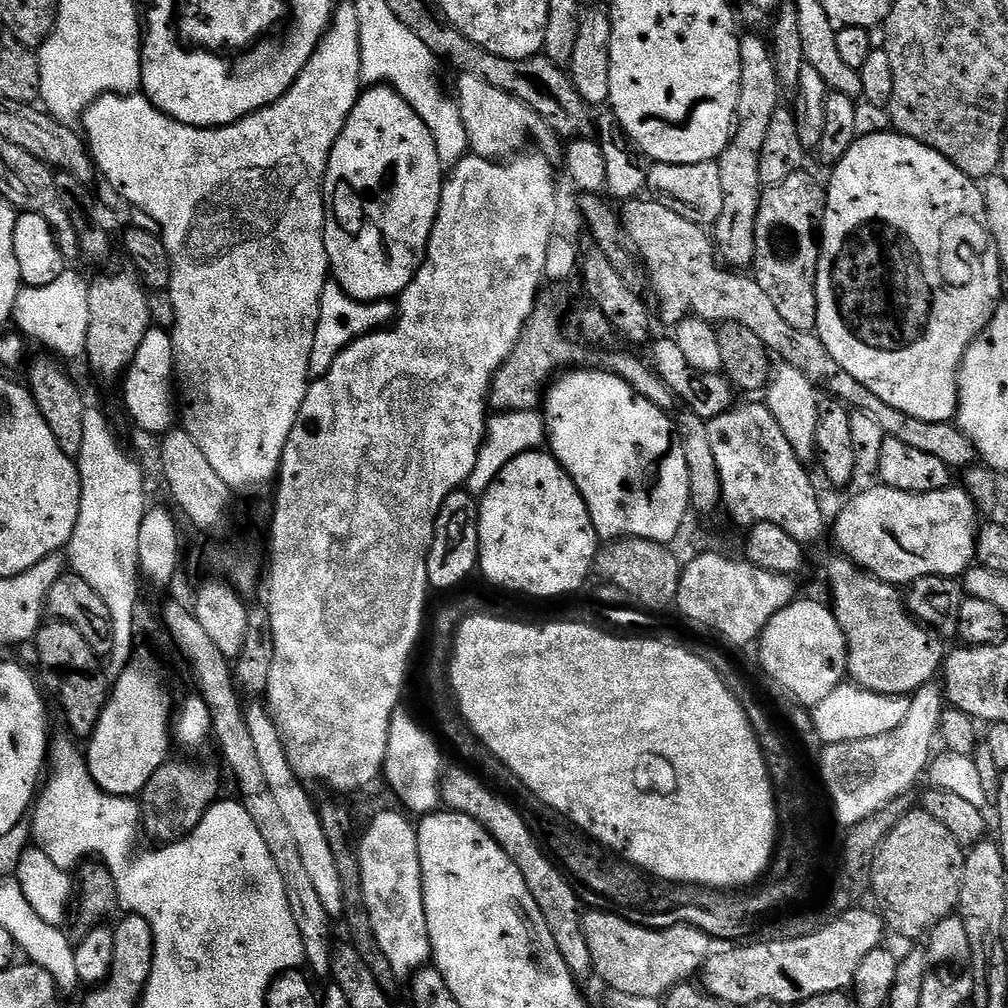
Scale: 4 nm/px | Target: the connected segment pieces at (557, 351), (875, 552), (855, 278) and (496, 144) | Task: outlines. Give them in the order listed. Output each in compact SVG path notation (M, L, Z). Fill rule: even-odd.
M556 286L552 289L554 289L553 297L544 295L539 297L536 308L524 323L524 329L514 350L510 350L510 358L506 358L506 362L502 362L500 369L492 376L492 388L488 392L488 403L493 413L535 412L541 407L557 374L563 373L573 366L591 365L588 364L592 360L591 354L587 352L589 349L580 342L571 344L564 337L563 330L560 329L560 304L556 300L566 299L567 290L564 289L564 286Z
M875 486L860 492L836 516L832 532L841 553L887 584L907 586L927 576L963 577L976 560L978 513L963 487L903 492Z
M895 130L888 132L872 132L869 136L861 135L839 157L832 177L826 180L824 197L824 218L818 232L820 242L820 261L816 271L816 301L818 302L818 318L816 319L816 335L826 346L830 358L850 374L870 394L882 398L886 406L894 406L902 414L910 418L918 418L922 422L949 423L957 415L960 395L956 385L956 377L960 363L966 350L976 340L978 333L990 322L996 312L996 306L1002 299L1000 293L1000 255L996 252L996 244L988 233L988 225L984 218L984 194L981 185L971 180L958 166L954 166L942 154L938 154L930 146L918 143L914 138L902 136Z
M463 74L459 79L454 99L460 107L462 126L466 126L466 138L471 155L503 162L521 155L525 151L524 143L531 136L545 148L541 148L545 153L561 151L561 141L553 135L544 119L519 98L506 90L498 90L498 86L490 86L490 82L482 82L482 78L474 78L474 74Z

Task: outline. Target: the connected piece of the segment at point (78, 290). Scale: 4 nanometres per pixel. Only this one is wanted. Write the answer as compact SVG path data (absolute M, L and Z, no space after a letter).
M64 270L52 282L45 285L21 287L14 302L12 320L19 331L29 341L37 340L48 348L76 348L86 346L86 330L90 322L90 302L88 301L87 279L83 280L76 272Z

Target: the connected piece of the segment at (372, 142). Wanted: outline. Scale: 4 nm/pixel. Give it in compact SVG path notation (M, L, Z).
M372 86L361 91L338 142L332 147L332 153L328 159L328 169L324 175L324 241L326 242L328 267L331 279L339 284L340 289L350 298L361 302L391 301L393 298L399 297L400 293L404 292L406 286L410 286L410 282L416 277L416 269L420 267L422 257L428 251L428 239L434 230L434 222L440 209L440 199L446 179L446 168L440 165L440 160L442 160L442 154L438 150L438 146L434 146L434 138L430 134L426 122L422 122L422 118L418 118L416 111L393 88Z

